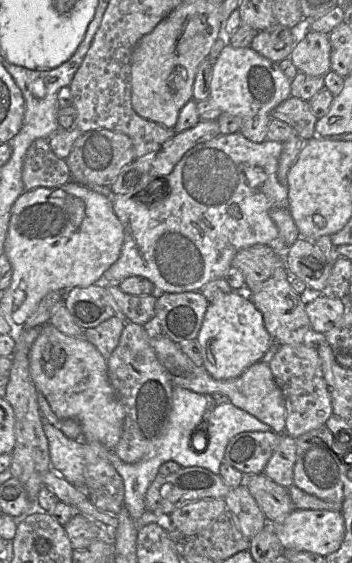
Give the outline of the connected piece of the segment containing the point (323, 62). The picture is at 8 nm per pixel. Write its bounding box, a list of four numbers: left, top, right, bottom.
[290,31,331,77]

